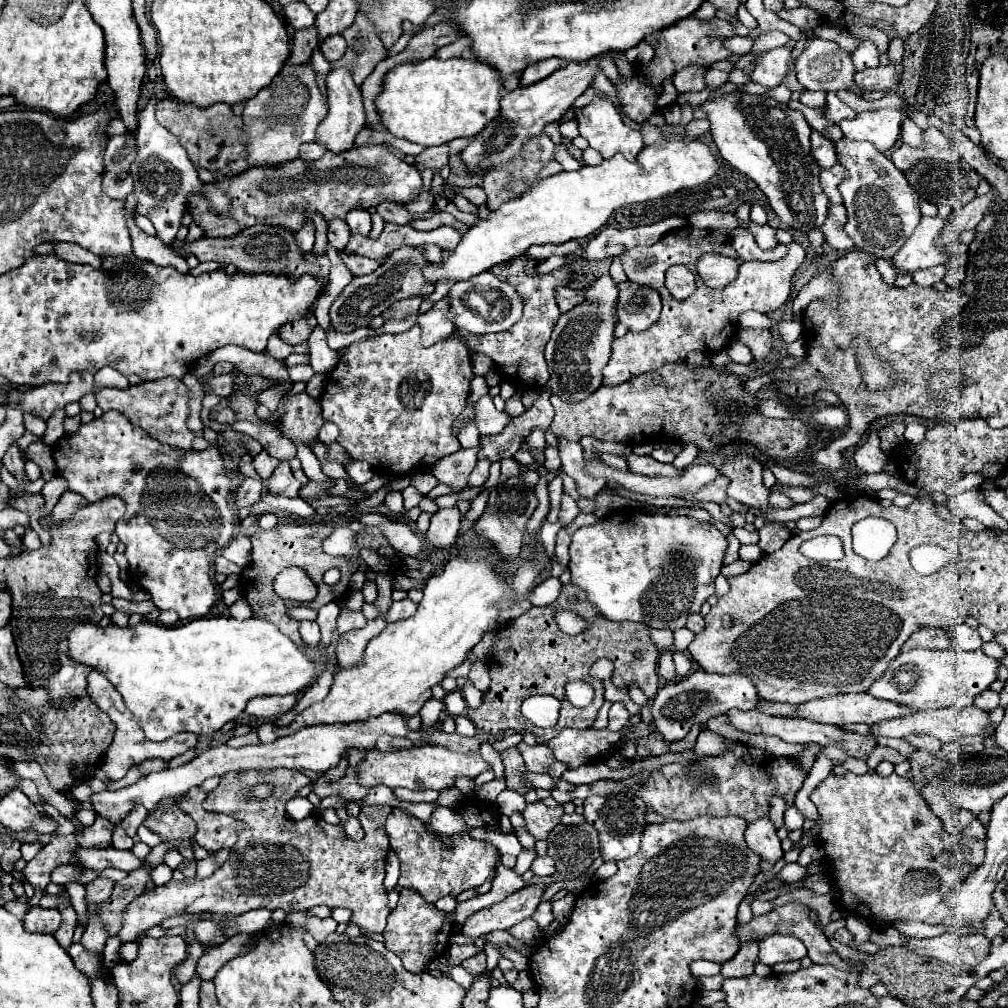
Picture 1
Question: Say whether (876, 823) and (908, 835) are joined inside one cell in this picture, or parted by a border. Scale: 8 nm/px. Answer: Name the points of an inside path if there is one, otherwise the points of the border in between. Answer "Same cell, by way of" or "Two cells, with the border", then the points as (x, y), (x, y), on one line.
Same cell, by way of (893, 828)

